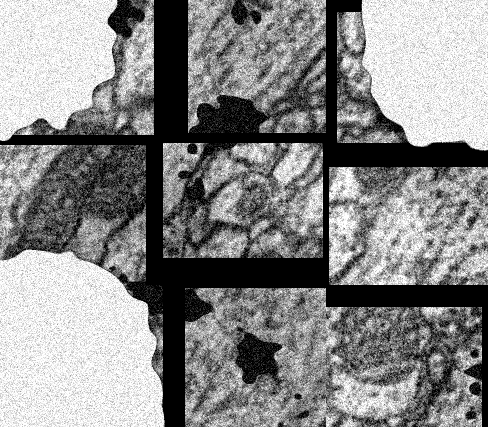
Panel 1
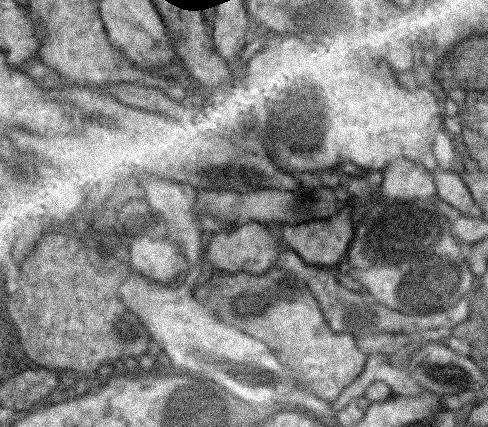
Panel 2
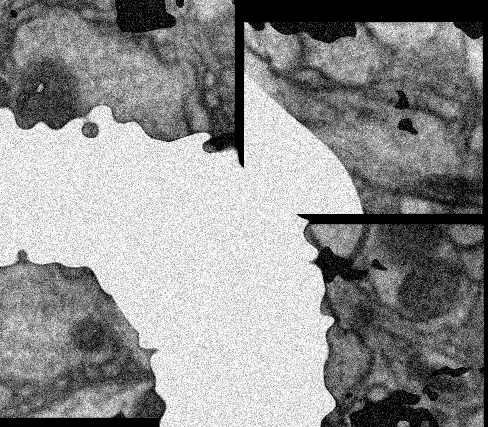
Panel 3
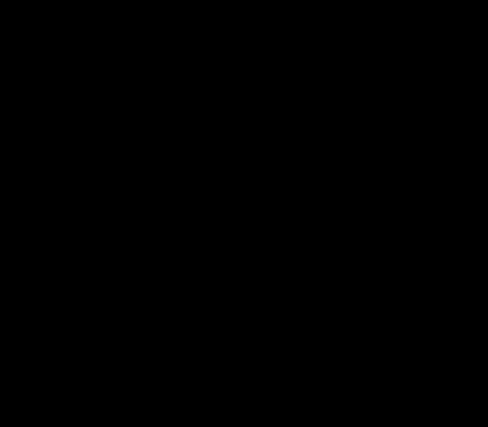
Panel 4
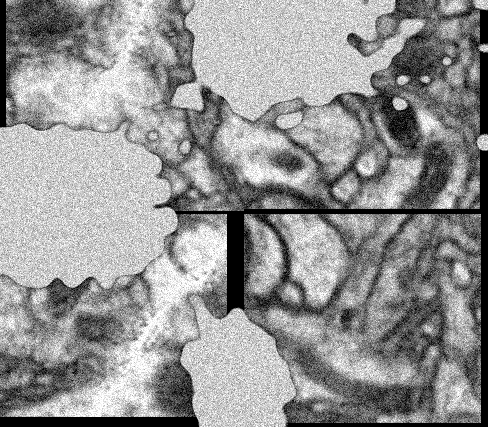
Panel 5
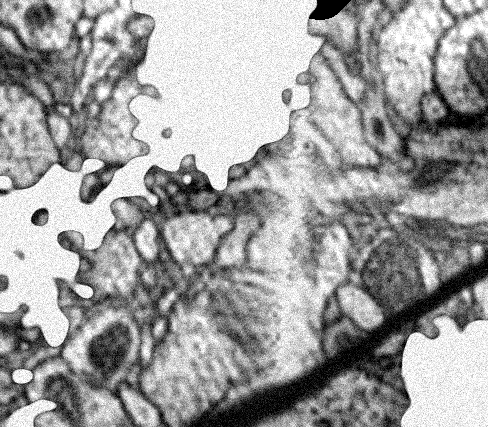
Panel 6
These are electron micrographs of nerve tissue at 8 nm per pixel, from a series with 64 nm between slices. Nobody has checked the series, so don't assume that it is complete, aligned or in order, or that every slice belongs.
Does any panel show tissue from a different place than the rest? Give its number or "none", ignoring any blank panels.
1

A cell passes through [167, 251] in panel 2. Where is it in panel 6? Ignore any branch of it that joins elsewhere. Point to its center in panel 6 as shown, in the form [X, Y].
[355, 304]

